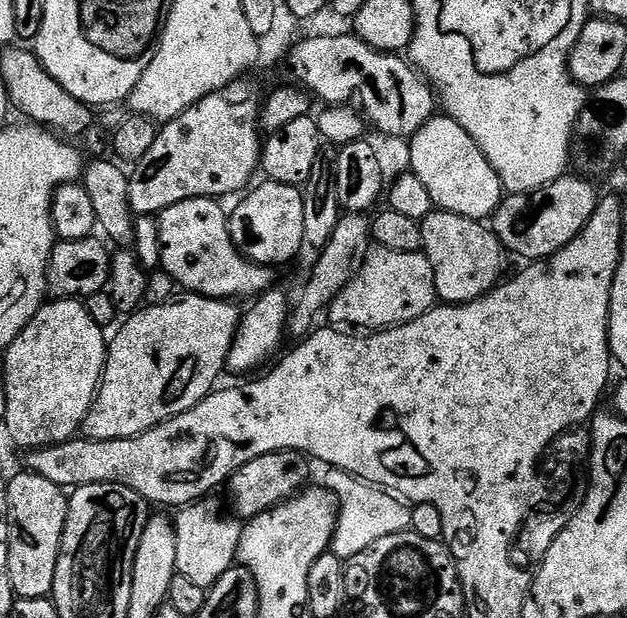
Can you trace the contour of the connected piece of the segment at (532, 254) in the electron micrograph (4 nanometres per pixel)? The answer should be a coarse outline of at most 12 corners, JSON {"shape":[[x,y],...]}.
{"shape":[[587,177],[508,194],[489,226],[523,261],[580,235],[601,195]]}

